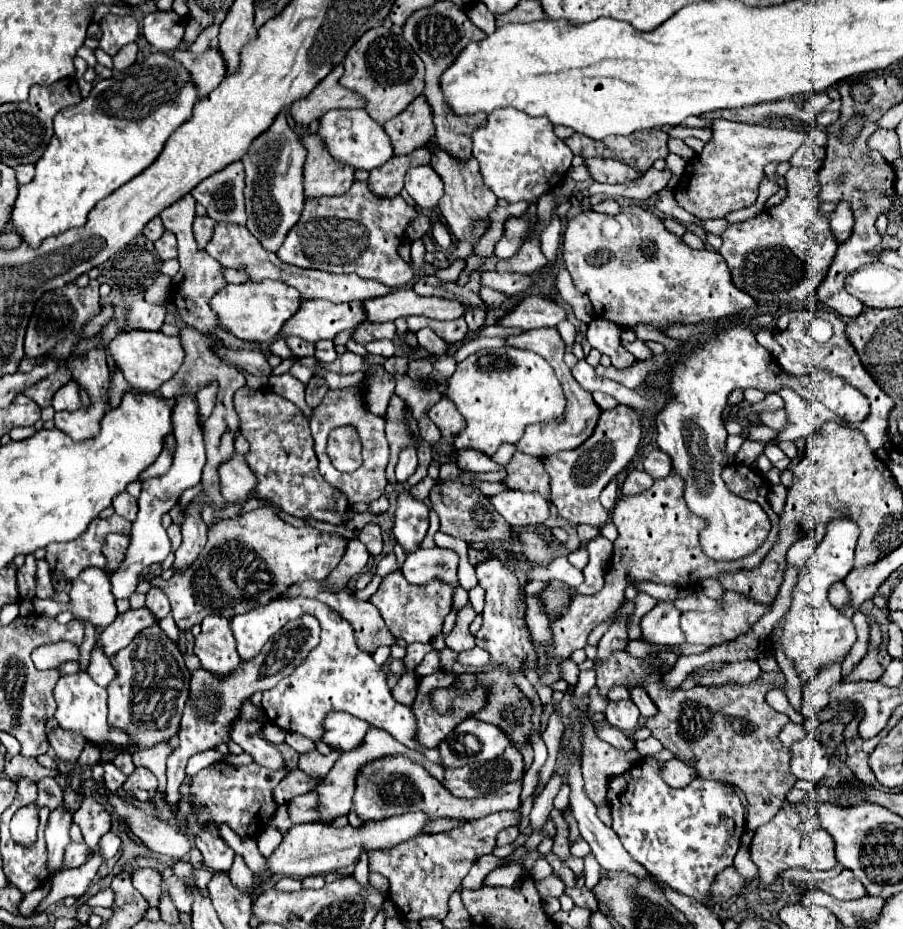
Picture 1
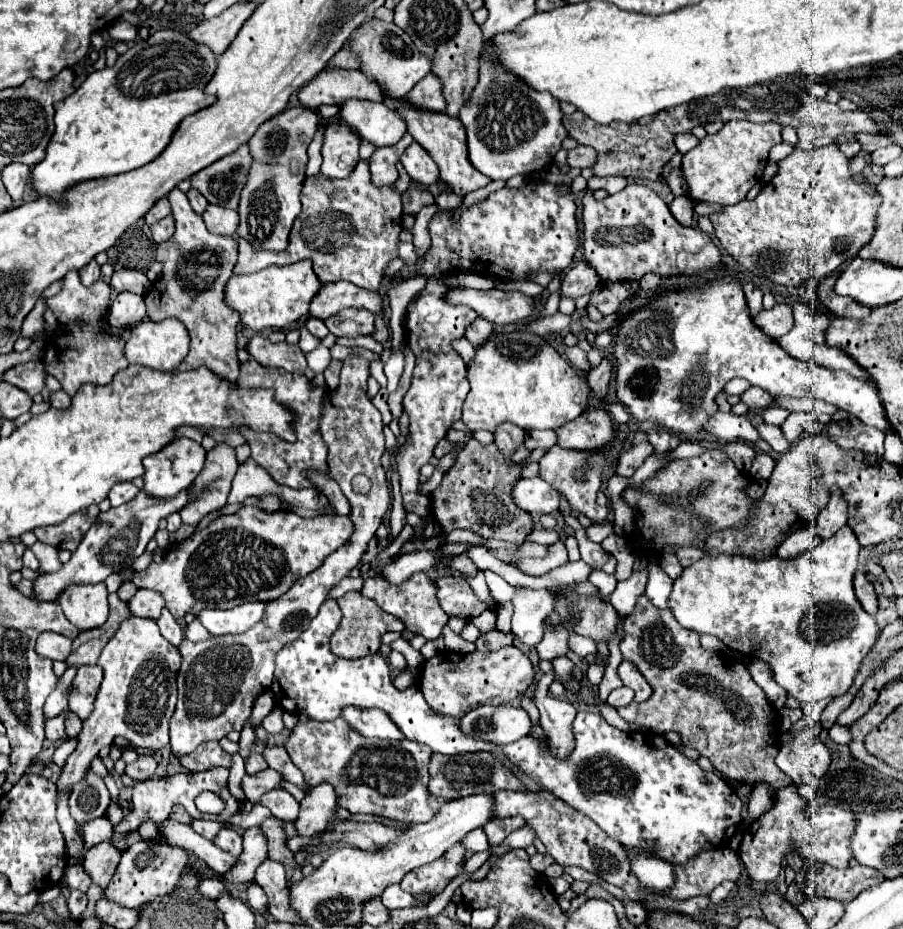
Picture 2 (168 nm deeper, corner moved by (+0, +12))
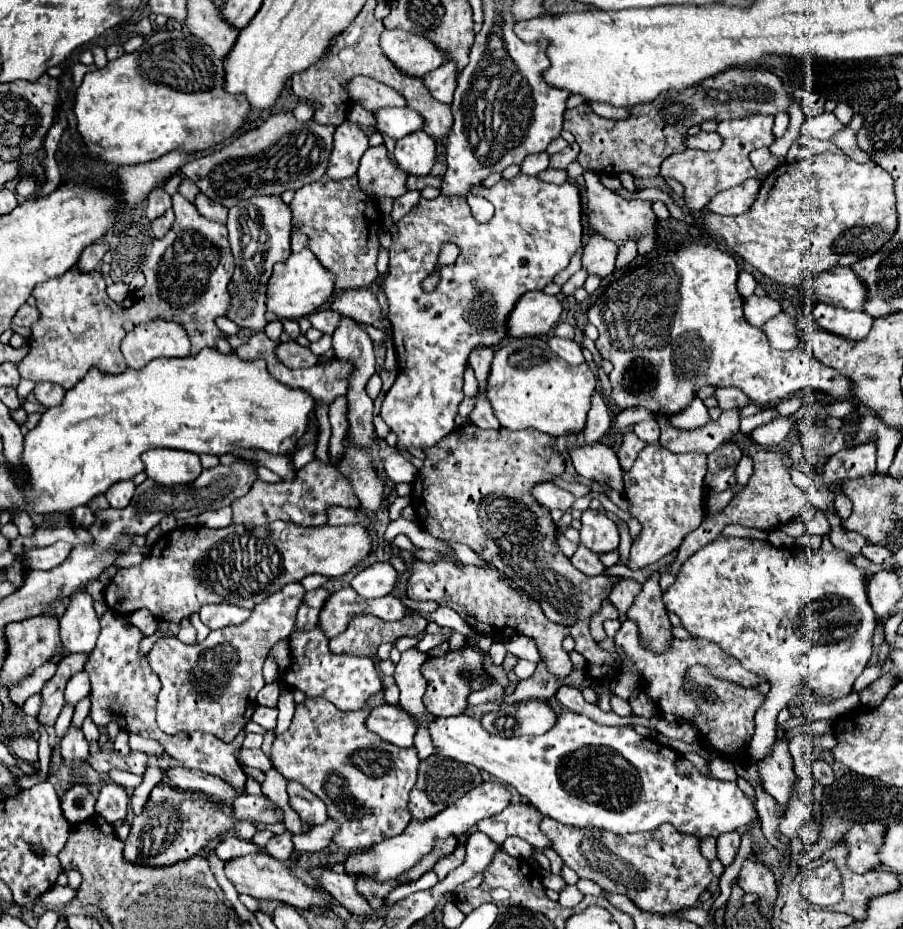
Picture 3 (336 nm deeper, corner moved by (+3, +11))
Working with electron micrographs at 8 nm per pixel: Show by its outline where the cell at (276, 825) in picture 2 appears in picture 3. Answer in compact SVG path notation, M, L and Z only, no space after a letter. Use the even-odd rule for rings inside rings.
M159 782L151 790L143 812L133 816L131 832L125 840L123 854L127 862L147 864L147 866L169 866L191 858L193 854L201 852L211 840L227 832L235 832L235 836L251 840L257 828L247 822L235 822L209 796L181 792L169 786L167 782Z

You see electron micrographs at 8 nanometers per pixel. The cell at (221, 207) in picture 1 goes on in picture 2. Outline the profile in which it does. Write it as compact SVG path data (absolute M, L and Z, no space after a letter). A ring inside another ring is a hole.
M242 145L238 151L192 175L190 183L208 199L208 203L236 209L250 163L250 151L246 145Z

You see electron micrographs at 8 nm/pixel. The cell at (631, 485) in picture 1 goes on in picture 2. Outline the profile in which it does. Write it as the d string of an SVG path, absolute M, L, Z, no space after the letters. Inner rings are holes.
M640 443L640 445L634 445L632 449L628 449L626 453L620 455L620 461L618 461L618 467L616 467L616 473L618 475L624 475L624 477L630 477L634 475L634 471L644 463L644 459L648 455L652 455L654 449L650 447L650 443Z

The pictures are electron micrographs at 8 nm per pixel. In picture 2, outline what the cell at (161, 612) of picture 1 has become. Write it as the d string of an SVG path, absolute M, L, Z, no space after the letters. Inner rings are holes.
M138 589L136 595L128 601L130 611L136 617L148 617L148 619L158 619L160 611L164 607L164 599L162 595L158 595L158 591L150 591L150 589Z

